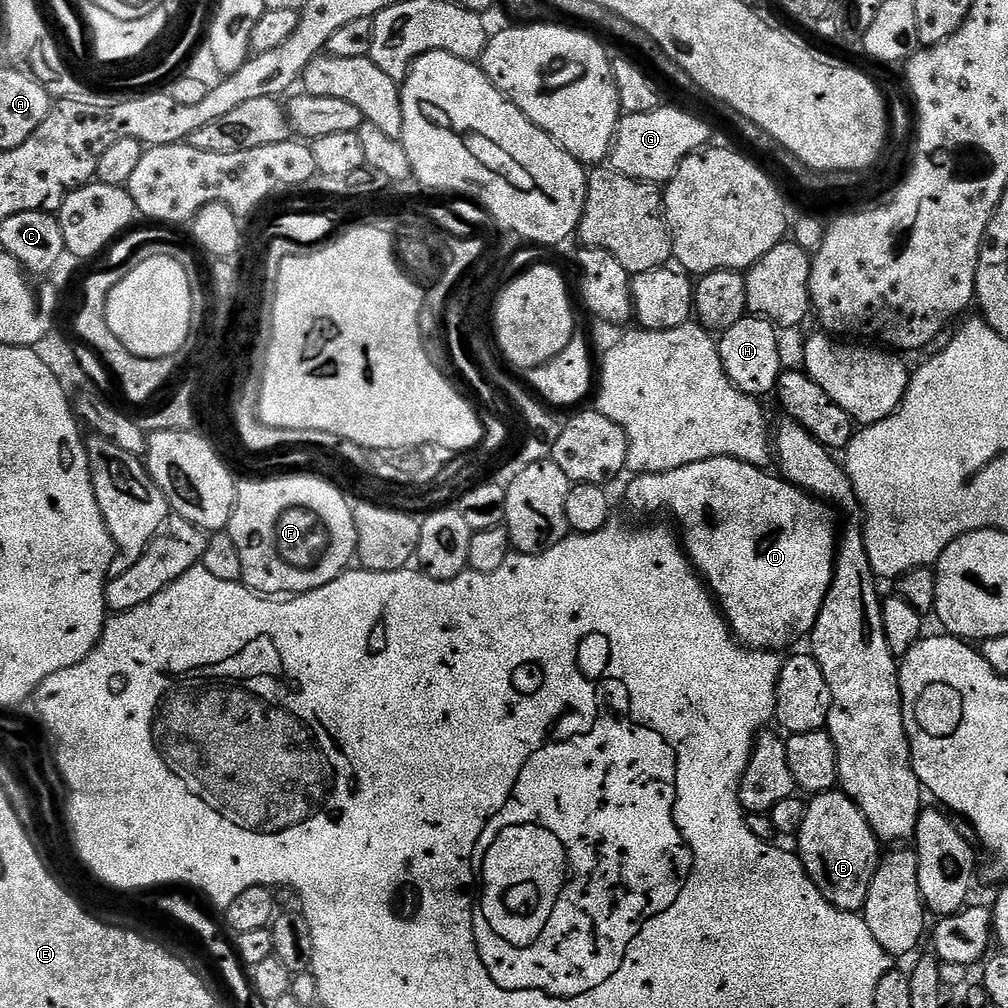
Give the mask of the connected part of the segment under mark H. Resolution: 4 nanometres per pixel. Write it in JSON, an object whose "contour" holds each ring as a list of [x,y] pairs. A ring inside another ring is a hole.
{"contour":[[[746,315],[730,330],[722,333],[718,340],[722,366],[730,378],[730,382],[747,396],[765,398],[777,391],[782,365],[780,365],[780,336],[777,325],[771,320],[763,320],[760,316]]]}

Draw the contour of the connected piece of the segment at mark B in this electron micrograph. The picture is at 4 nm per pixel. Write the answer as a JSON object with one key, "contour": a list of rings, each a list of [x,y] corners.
{"contour":[[[839,790],[815,793],[807,801],[806,818],[802,822],[802,830],[798,837],[798,855],[804,865],[806,874],[818,886],[818,890],[828,901],[844,912],[859,913],[866,902],[866,894],[870,894],[870,882],[876,873],[876,866],[882,859],[881,841],[876,839],[871,826],[866,822],[862,810],[856,803]]]}

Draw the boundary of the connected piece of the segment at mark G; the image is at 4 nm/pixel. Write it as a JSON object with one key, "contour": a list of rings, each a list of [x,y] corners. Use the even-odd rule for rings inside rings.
{"contour":[[[661,106],[646,114],[624,114],[616,128],[616,142],[612,145],[610,164],[626,178],[664,186],[675,174],[676,167],[693,152],[701,151],[709,143],[707,140],[707,126],[698,117],[680,108]]]}

